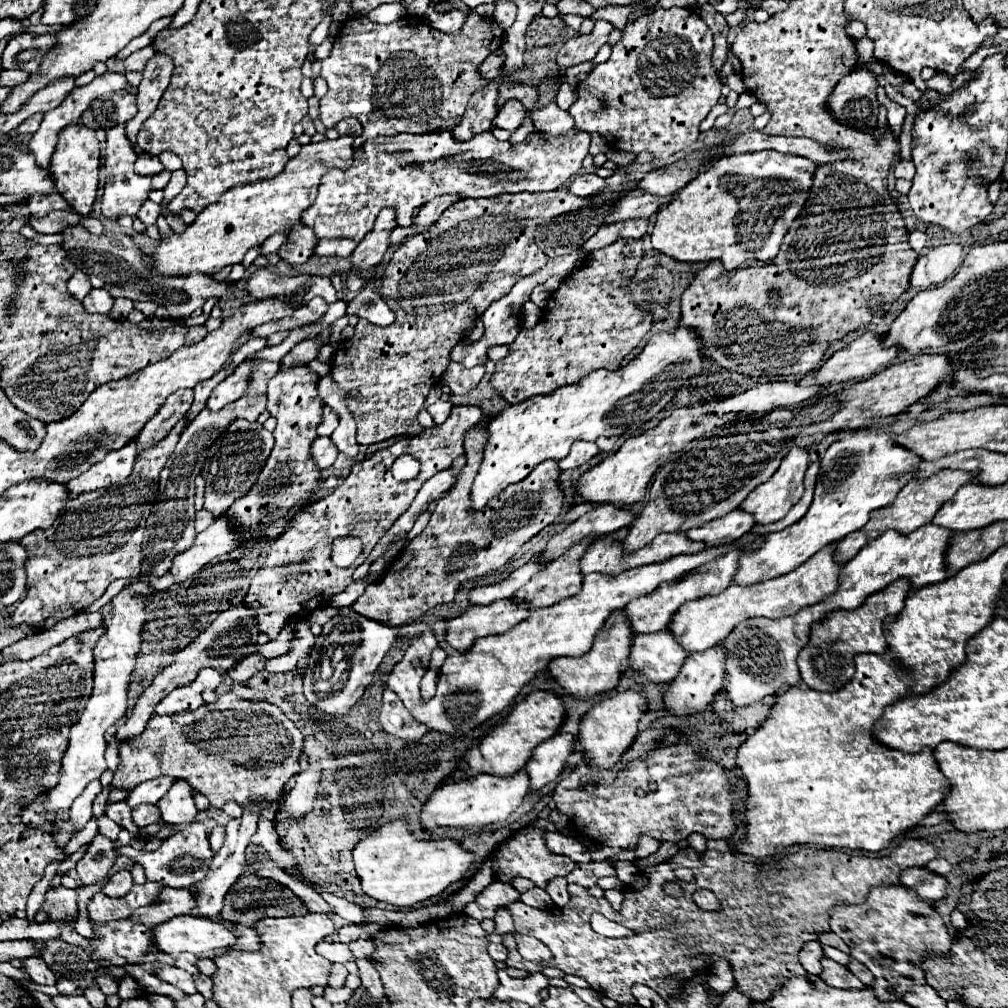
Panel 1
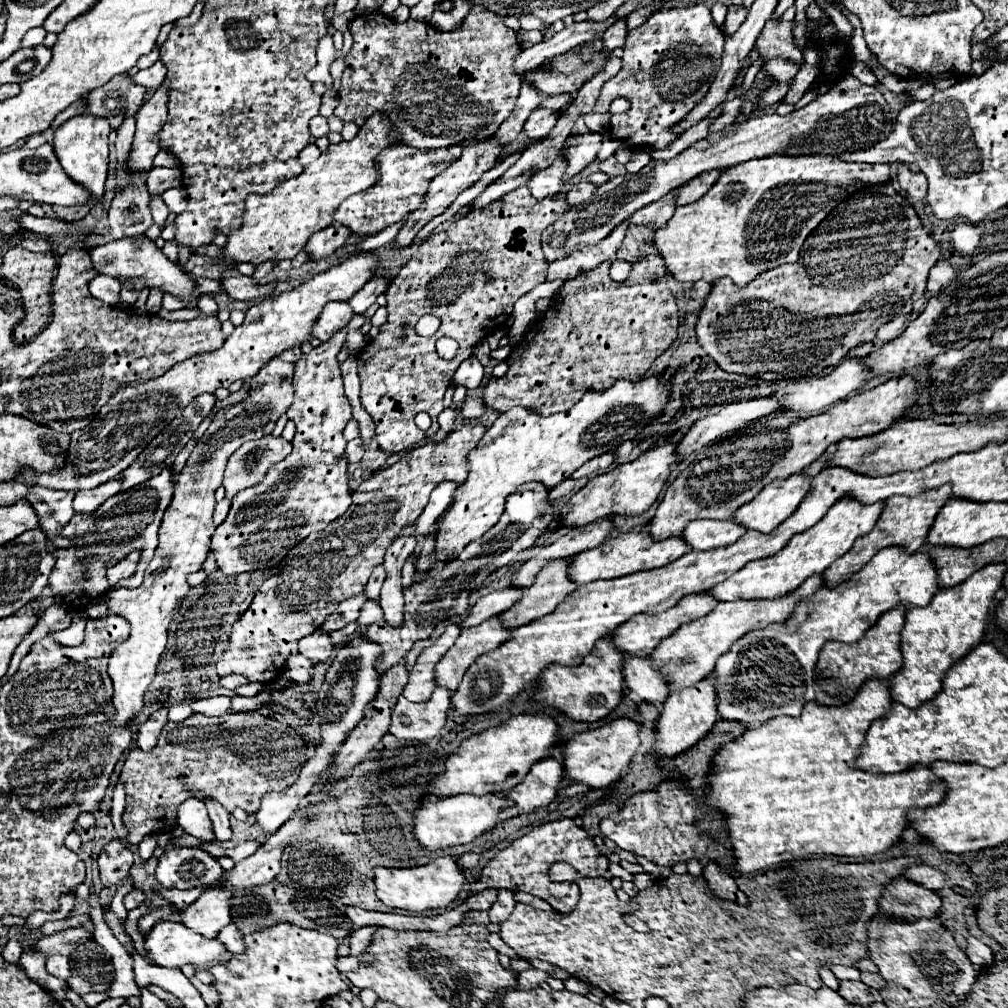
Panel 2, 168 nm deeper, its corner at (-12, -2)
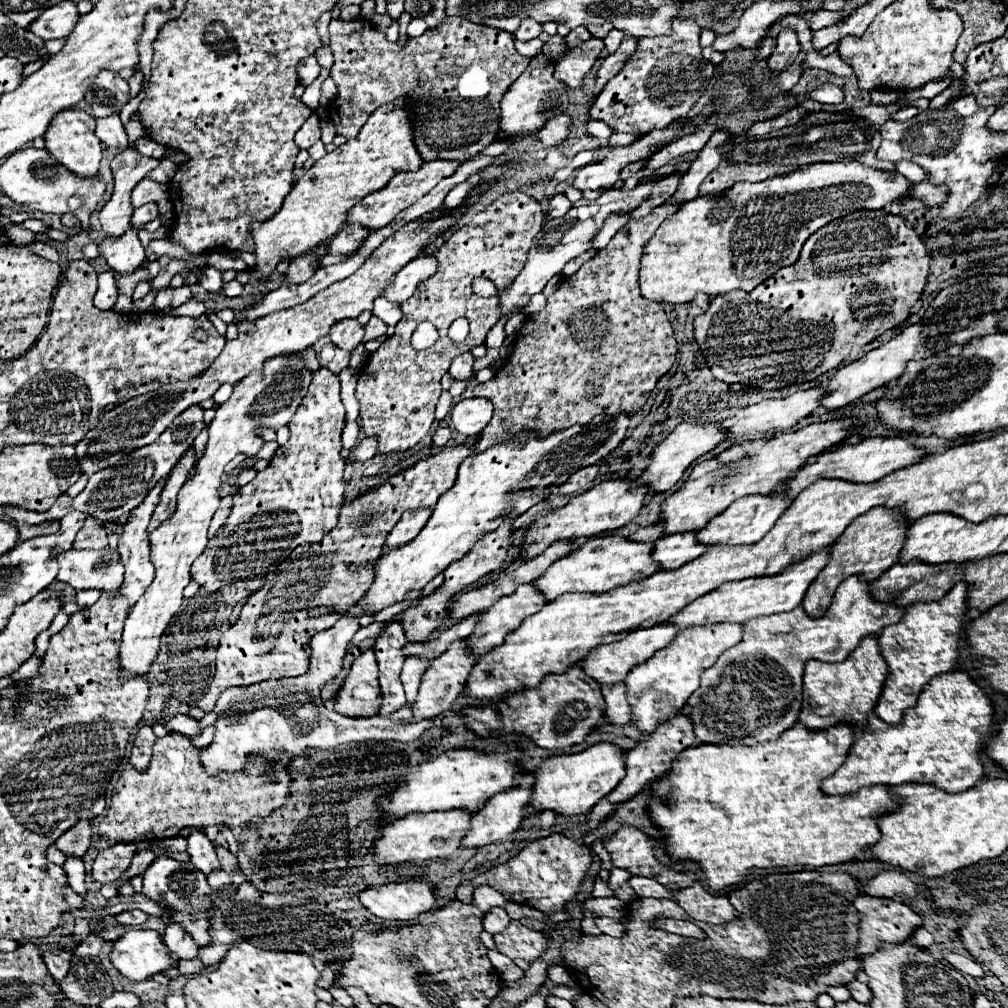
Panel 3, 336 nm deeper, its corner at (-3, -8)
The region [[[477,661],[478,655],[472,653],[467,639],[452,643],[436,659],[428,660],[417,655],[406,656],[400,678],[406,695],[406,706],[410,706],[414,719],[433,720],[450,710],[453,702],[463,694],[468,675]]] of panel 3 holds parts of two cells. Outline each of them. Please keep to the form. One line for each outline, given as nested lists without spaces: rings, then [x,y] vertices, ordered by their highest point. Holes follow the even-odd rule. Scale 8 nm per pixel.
[[[467,639],[457,640],[449,645],[449,648],[438,655],[436,659],[430,660],[429,668],[425,670],[421,677],[416,700],[410,706],[414,719],[433,720],[433,718],[450,710],[453,707],[453,702],[463,694],[468,675],[477,661],[478,655],[472,653]]]
[[[417,655],[406,656],[400,675],[407,700],[406,706],[412,706],[416,700],[421,677],[429,665],[430,660],[426,658]]]

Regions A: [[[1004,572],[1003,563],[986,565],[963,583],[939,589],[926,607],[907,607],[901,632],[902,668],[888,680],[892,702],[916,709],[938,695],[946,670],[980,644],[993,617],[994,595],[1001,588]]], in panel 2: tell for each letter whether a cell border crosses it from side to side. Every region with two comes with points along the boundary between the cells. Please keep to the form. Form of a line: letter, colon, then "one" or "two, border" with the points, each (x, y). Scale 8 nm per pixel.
A: one

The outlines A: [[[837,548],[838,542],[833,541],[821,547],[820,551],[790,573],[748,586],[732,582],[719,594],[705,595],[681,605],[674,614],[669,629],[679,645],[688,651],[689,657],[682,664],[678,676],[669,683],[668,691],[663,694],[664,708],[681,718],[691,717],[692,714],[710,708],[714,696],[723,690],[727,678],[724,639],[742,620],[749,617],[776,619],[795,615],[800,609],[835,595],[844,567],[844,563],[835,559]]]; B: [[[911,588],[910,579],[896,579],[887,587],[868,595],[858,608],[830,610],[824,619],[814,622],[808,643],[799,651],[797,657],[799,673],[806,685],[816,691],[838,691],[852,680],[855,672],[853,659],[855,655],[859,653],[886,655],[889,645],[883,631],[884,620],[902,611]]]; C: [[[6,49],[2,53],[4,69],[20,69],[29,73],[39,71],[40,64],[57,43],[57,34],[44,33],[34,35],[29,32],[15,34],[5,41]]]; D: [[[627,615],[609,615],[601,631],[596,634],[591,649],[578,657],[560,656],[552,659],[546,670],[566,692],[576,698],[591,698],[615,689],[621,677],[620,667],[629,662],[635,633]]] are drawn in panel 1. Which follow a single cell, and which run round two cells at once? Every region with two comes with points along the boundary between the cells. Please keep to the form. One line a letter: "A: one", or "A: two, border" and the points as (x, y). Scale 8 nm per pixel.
A: two, border (722, 644), (714, 644), (704, 650), (689, 654)
B: one
C: one
D: one

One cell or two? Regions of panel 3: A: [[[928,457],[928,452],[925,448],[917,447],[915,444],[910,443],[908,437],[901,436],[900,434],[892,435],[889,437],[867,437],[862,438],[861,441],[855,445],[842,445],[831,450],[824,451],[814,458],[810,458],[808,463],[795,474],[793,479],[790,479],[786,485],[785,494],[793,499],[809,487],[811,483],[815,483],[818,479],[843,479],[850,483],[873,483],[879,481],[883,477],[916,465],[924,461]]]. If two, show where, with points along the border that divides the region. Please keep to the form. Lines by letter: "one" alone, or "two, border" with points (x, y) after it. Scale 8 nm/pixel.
A: one

